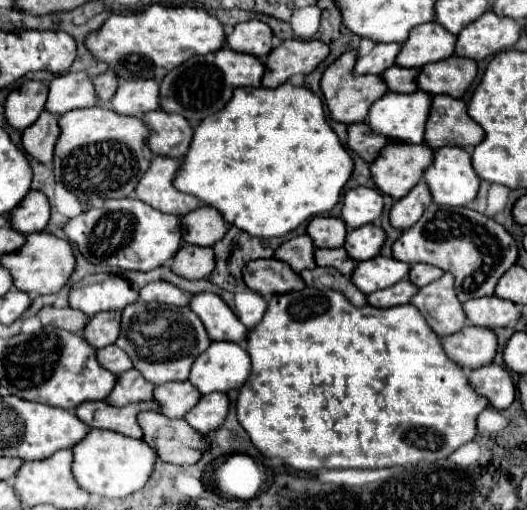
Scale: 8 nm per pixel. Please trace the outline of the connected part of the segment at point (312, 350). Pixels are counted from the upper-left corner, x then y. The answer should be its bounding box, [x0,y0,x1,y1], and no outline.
[236,288,488,472]

